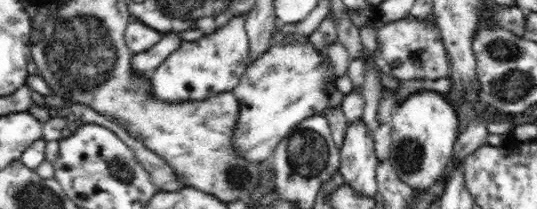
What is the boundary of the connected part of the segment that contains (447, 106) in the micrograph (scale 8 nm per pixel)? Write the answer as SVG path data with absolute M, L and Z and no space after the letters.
M432 91L414 93L392 116L390 163L404 183L416 190L428 189L444 175L459 135L456 110L447 97Z

